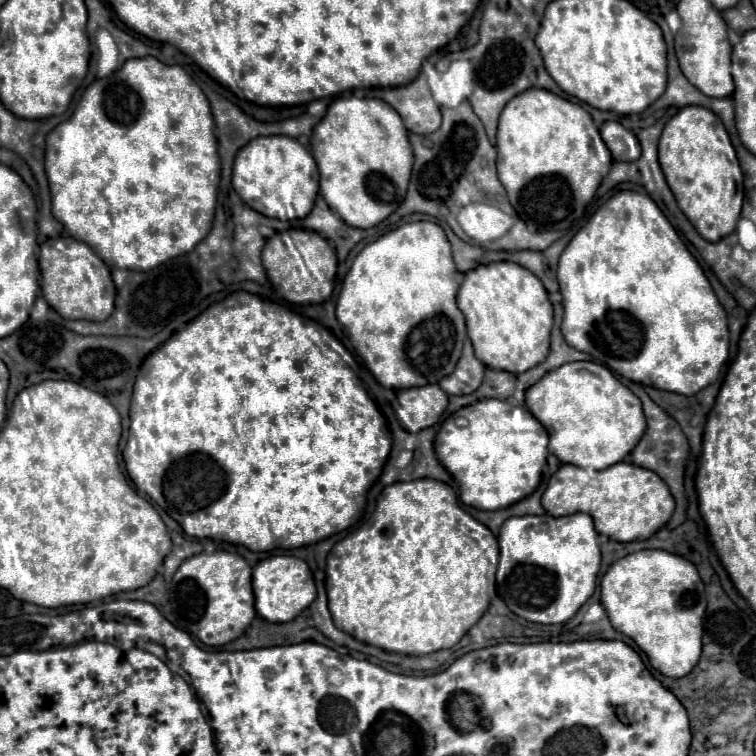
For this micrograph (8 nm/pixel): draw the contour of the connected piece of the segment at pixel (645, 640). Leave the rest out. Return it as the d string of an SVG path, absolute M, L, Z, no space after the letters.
M639 550L609 566L601 578L601 604L615 630L629 636L665 676L681 678L701 656L705 586L697 568L665 550Z

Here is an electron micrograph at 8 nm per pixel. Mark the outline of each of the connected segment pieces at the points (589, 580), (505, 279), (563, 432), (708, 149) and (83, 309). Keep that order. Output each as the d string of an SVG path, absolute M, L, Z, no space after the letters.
M569 514L553 518L541 516L515 516L505 520L499 532L499 568L497 568L497 594L517 616L537 624L563 624L577 614L577 610L593 596L597 574L601 566L601 550L597 530L589 514Z
M491 262L465 274L457 304L467 320L467 334L477 358L497 370L521 374L543 362L549 354L553 306L541 280L515 262Z
M569 362L547 372L525 392L525 406L545 426L549 434L549 452L555 454L563 464L575 464L579 468L605 470L607 466L621 462L635 448L647 428L639 398L627 386L623 386L607 366L597 362Z
M685 106L675 114L658 142L658 160L671 192L695 230L709 242L731 234L745 200L744 176L721 120L703 106Z
M59 236L41 244L38 264L40 288L47 304L69 320L107 320L115 308L115 286L107 264L85 244L71 236Z

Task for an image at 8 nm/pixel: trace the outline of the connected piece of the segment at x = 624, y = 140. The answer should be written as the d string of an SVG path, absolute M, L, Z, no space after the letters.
M605 122L601 126L601 138L615 160L631 162L641 156L641 146L635 134L623 128L619 122Z

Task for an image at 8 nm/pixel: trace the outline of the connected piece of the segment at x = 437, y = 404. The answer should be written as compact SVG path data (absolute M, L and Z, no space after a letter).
M439 384L399 390L392 403L402 427L411 433L435 426L445 412L449 400Z

